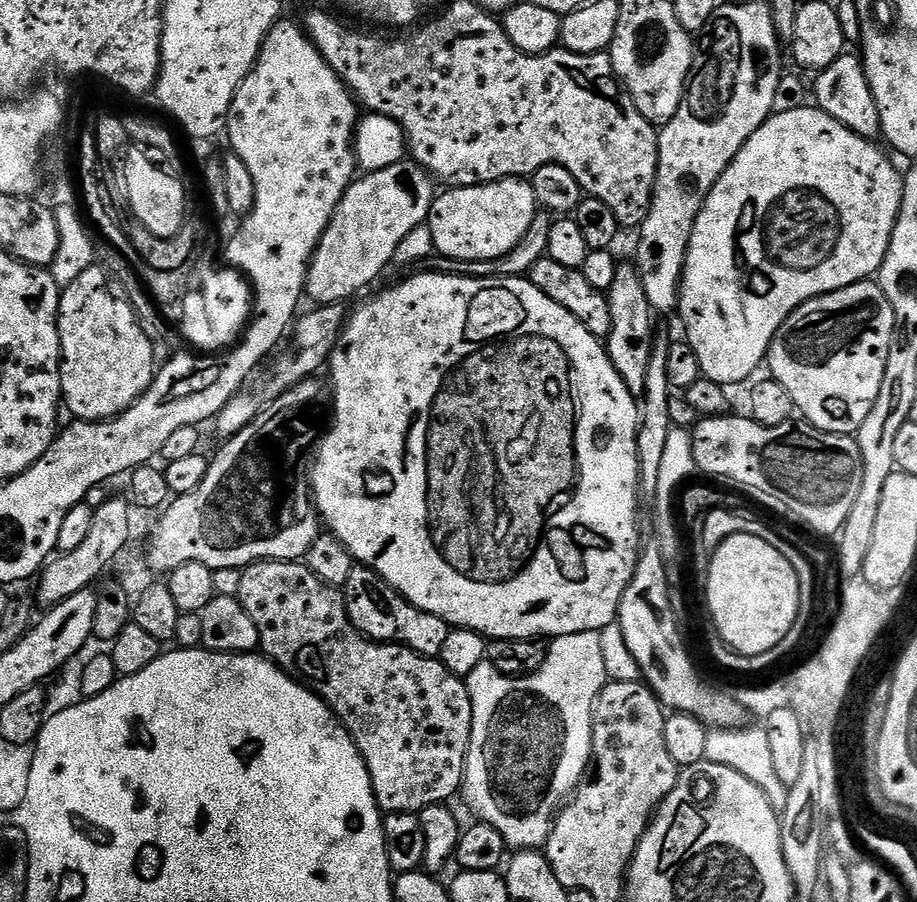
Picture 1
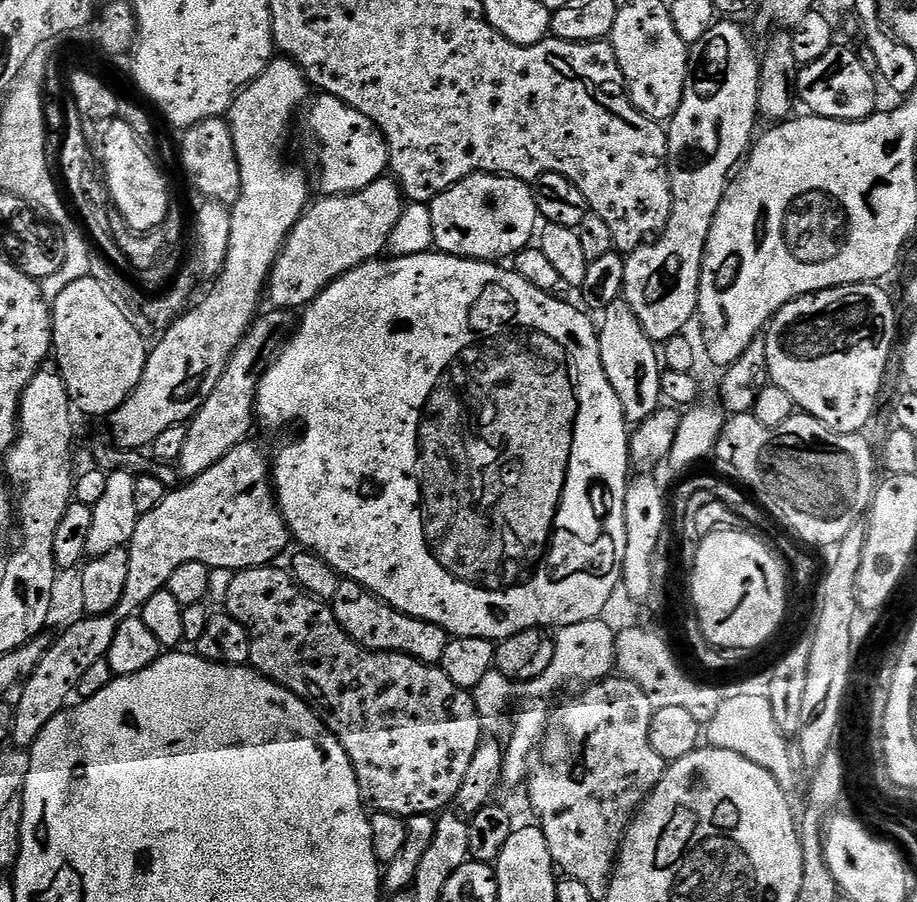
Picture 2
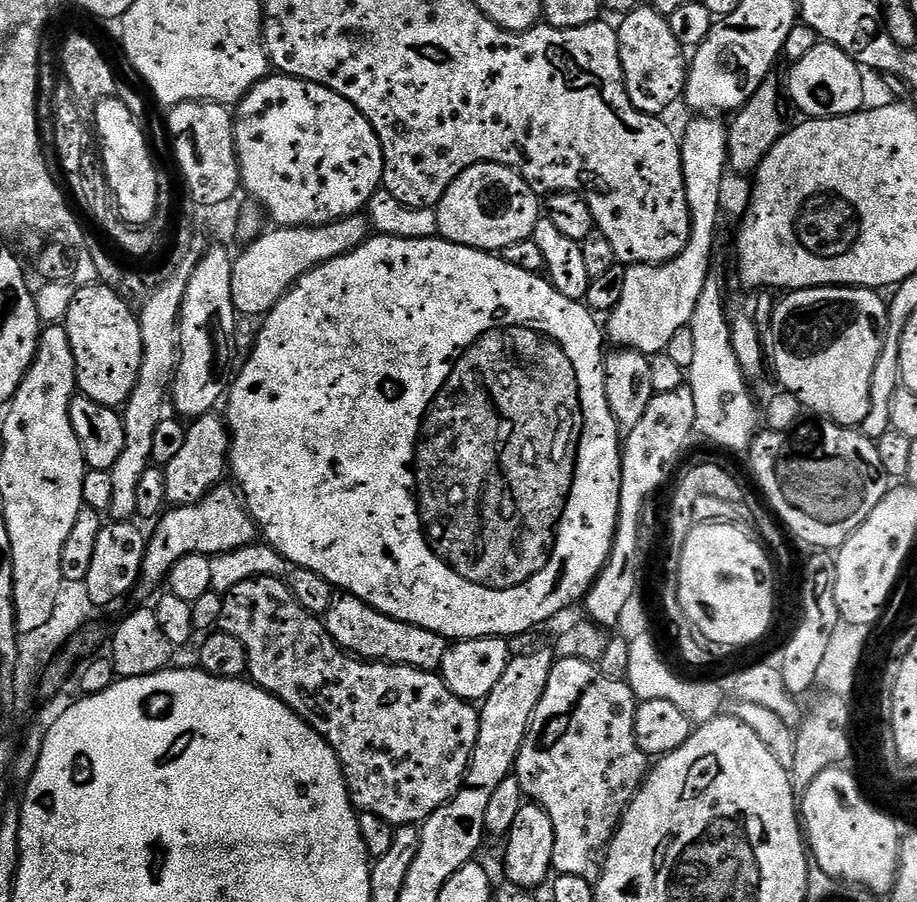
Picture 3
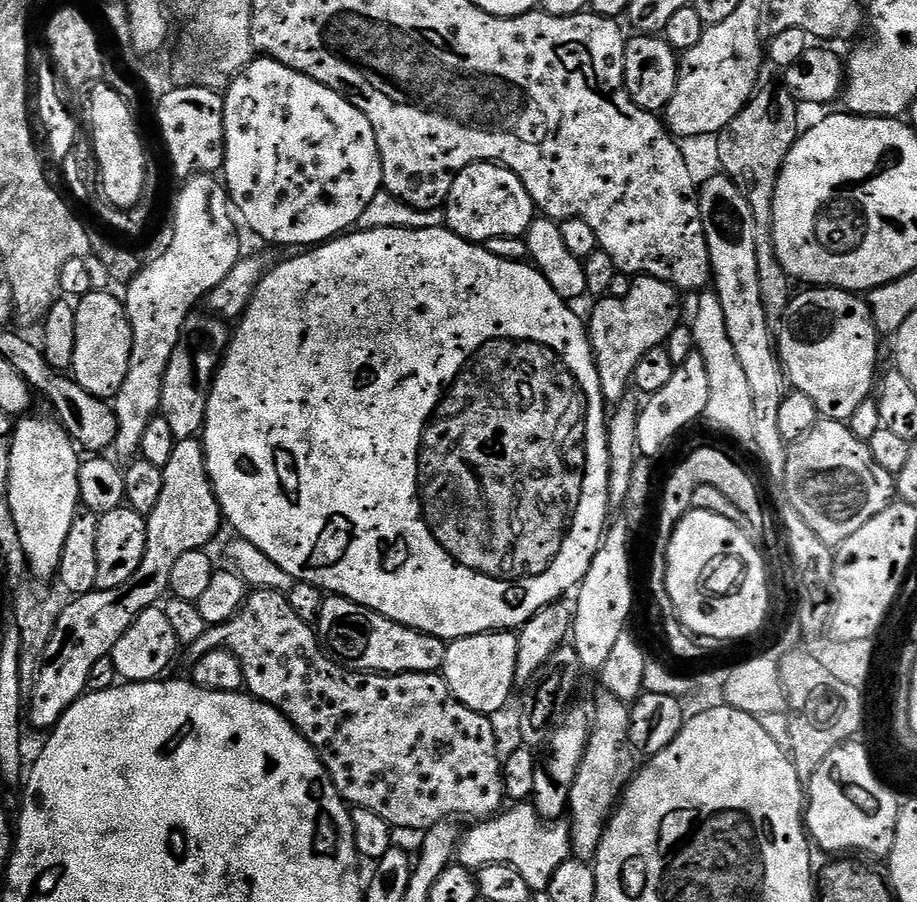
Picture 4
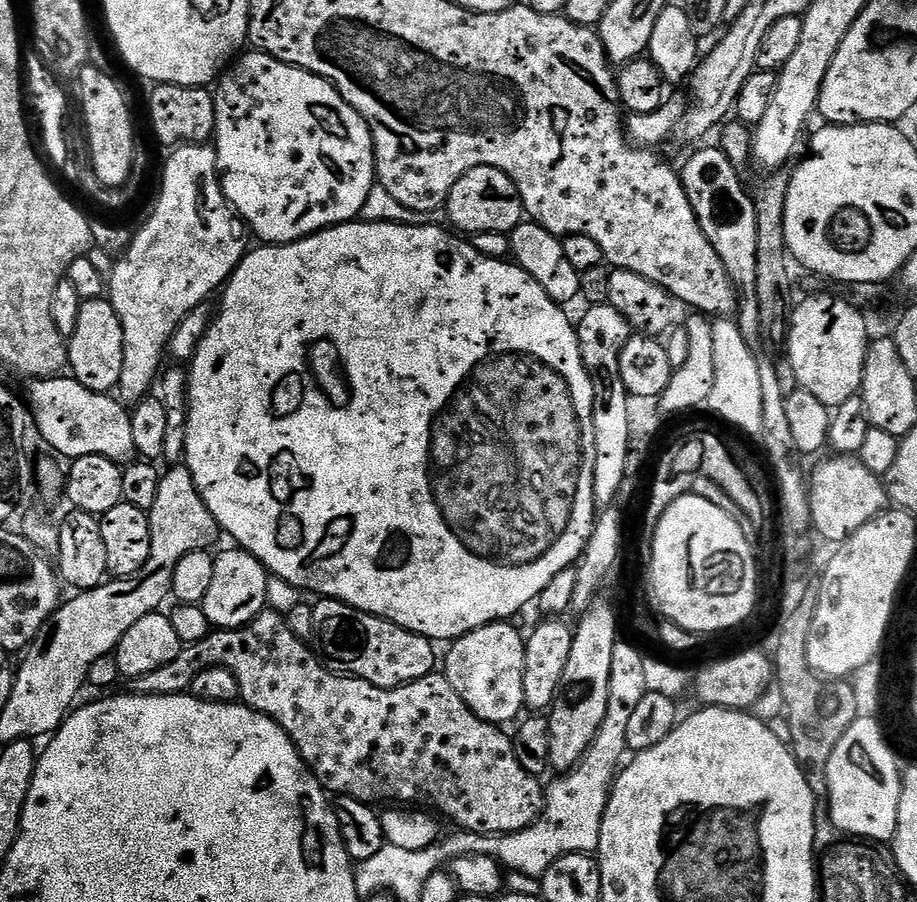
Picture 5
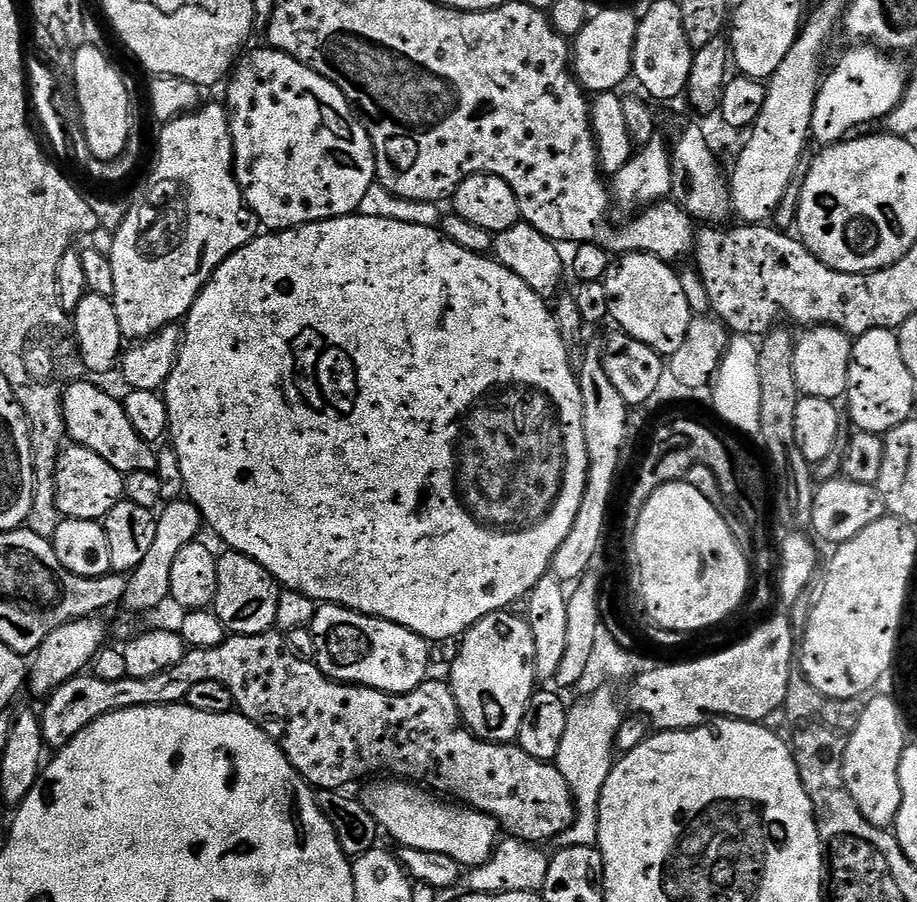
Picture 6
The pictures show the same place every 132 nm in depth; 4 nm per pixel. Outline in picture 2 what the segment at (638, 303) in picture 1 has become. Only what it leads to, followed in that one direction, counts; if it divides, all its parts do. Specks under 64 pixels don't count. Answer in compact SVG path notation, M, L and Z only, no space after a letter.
M624 299L610 302L602 309L602 316L604 321L599 321L598 324L602 370L606 370L606 378L610 386L614 386L614 394L618 394L618 402L622 402L625 420L629 425L635 426L653 416L662 407L662 356L657 345L646 334L646 330L642 330L634 310L630 310Z

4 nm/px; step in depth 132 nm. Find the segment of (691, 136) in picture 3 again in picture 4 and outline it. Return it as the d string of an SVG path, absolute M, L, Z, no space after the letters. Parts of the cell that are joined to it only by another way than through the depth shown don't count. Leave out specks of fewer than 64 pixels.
M637 276L631 281L629 292L625 296L600 298L595 301L596 309L593 310L592 317L587 317L586 327L588 341L592 343L592 356L596 360L600 389L609 405L619 405L625 399L624 390L629 389L634 366L638 366L642 354L646 354L646 350L661 347L667 341L673 328L677 327L676 296L678 296L677 289L673 288L671 284L662 282L653 276Z

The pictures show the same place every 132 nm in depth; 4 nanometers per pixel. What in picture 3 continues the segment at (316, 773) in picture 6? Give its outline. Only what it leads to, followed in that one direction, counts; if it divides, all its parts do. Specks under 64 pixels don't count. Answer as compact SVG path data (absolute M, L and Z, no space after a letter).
M279 575L259 576L250 578L246 582L238 582L238 586L234 586L234 590L223 593L223 597L218 628L219 631L230 634L234 638L238 638L238 642L242 642L242 646L246 650L247 675L250 677L251 683L266 690L271 696L277 696L283 704L290 706L290 710L294 710L300 715L323 740L328 742L344 771L344 780L348 784L348 793L352 799L353 808L360 812L378 814L378 818L390 822L393 826L420 826L430 814L434 814L434 810L438 810L446 802L454 799L460 787L464 785L464 772L472 757L474 742L478 742L480 713L469 701L458 698L450 691L443 676L435 672L423 672L405 664L361 660L345 652L343 648L336 647L328 631L324 629L323 619L319 615L307 612Z

